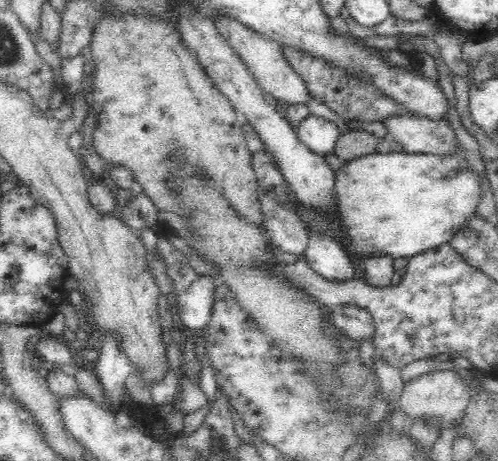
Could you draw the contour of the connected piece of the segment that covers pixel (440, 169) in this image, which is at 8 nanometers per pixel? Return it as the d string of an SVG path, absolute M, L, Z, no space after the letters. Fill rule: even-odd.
M375 151L348 160L343 169L335 172L336 215L344 227L344 235L348 237L346 245L353 248L353 253L365 255L365 259L373 251L381 251L392 258L410 258L450 243L451 238L475 215L481 199L481 186L482 178L467 165L463 154Z

